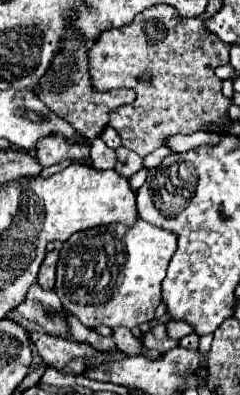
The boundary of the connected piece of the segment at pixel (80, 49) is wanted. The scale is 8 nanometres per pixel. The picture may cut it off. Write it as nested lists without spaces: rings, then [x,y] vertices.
[[[66,36],[62,44],[62,52],[58,54],[58,60],[54,60],[54,64],[50,66],[50,72],[46,72],[46,76],[42,78],[42,88],[36,92],[36,96],[54,112],[58,112],[58,116],[74,124],[74,128],[78,128],[78,132],[82,132],[86,140],[92,140],[92,138],[98,138],[100,132],[106,128],[104,118],[108,116],[108,112],[118,106],[130,104],[136,96],[134,96],[134,90],[130,88],[94,92],[90,86],[86,50],[88,50],[86,44],[82,44],[78,36]]]

